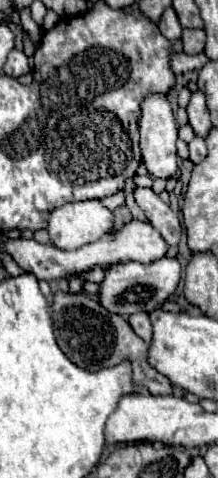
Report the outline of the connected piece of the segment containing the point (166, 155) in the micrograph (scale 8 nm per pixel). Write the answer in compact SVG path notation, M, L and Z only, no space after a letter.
M150 93L142 101L142 117L140 117L140 149L142 149L142 161L146 169L154 177L170 179L178 171L178 155L176 155L176 139L178 139L178 127L170 109L170 103L166 95Z

